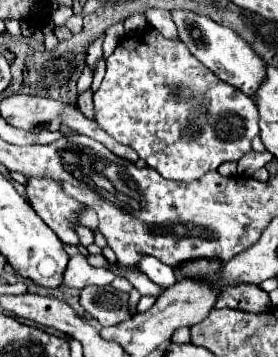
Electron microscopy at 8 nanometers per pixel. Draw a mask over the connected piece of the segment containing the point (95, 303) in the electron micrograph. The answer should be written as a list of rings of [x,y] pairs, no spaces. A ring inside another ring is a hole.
[[[87,286],[81,290],[79,304],[95,318],[101,326],[115,326],[131,318],[129,294],[119,292],[113,286]]]

